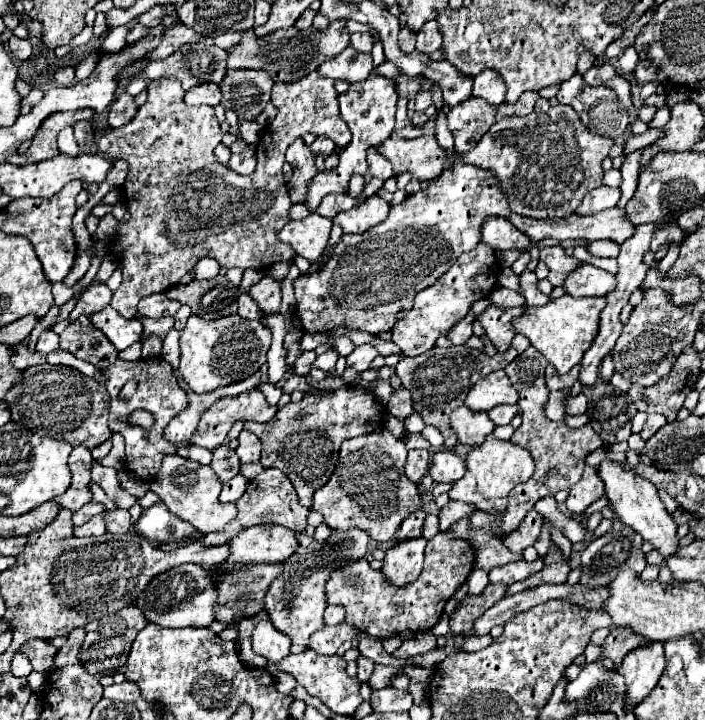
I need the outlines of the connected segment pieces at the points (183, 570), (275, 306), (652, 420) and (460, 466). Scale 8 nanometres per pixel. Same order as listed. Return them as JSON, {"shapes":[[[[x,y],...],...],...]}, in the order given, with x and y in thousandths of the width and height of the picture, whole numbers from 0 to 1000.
{"shapes":[[[[262,782],[223,799],[223,804],[217,804],[217,810],[211,810],[211,815],[206,815],[206,821],[194,829],[191,840],[211,865],[223,865],[228,871],[294,871],[302,865],[308,826],[308,813],[296,793],[285,785]]],[[[376,382],[365,396],[356,399],[356,413],[367,421],[376,438],[396,435],[399,426],[399,390]]],[[[921,576],[918,588],[915,588],[912,599],[909,599],[909,610],[912,610],[912,613],[923,610],[923,607],[926,607],[943,588],[946,588],[946,582],[943,582],[940,576]]],[[[626,624],[614,632],[609,660],[617,671],[645,671],[660,660],[660,640],[634,624]]]]}

